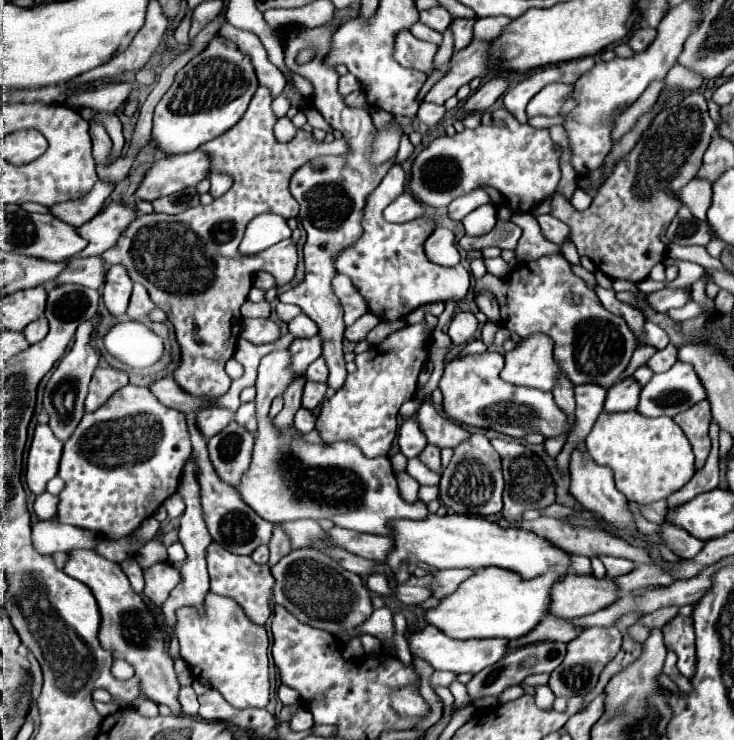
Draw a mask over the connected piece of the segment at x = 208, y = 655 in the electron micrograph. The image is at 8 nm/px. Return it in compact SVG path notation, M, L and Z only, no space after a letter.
M207 594L207 612L201 618L193 608L179 608L177 610L177 638L181 646L181 658L189 664L191 672L199 678L205 678L211 682L215 690L223 694L235 708L265 708L269 702L269 674L267 674L267 632L263 626L253 624L243 608L235 604L235 600L225 596Z

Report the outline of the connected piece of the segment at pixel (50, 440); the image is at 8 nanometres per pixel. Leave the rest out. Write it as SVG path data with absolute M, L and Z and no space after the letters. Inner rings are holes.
M37 424L33 444L27 458L27 486L33 494L43 494L45 484L57 476L63 444L53 436L47 424Z

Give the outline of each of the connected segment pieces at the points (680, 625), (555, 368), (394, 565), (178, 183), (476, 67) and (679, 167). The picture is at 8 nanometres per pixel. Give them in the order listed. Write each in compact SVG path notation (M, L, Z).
M675 616L662 628L664 642L667 648L673 648L677 654L677 668L683 676L691 678L695 674L695 634L691 617Z
M537 332L537 336L527 336L511 352L505 352L501 378L515 386L551 392L551 388L555 388L555 384L565 376L559 362L553 358L551 338Z
M429 514L425 520L393 520L395 548L389 554L387 564L395 572L401 562L417 564L425 562L435 570L445 568L485 568L499 566L511 572L517 572L523 578L535 578L547 572L549 568L567 568L571 570L571 554L555 548L547 538L523 530L523 528L501 528L497 522L481 516L463 516L463 514Z
M195 150L187 154L169 156L157 160L147 172L139 188L135 190L135 198L153 202L155 198L169 196L187 186L197 186L209 174L209 158Z
M475 40L467 48L453 52L453 58L449 62L449 70L441 76L441 80L437 80L431 86L425 100L435 102L435 104L443 104L447 98L455 96L455 92L463 84L469 84L473 78L483 74L483 70L487 66L487 44L489 42Z
M699 92L687 94L655 116L651 128L631 154L615 166L587 210L577 212L563 196L555 194L551 216L569 224L579 256L591 258L611 280L623 278L635 284L645 280L655 264L665 262L667 244L661 236L683 206L677 194L697 176L713 130L715 122L709 118L705 96Z

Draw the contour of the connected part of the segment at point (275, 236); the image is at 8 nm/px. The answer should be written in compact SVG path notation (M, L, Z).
M259 214L255 220L249 222L239 250L243 254L257 254L285 238L291 238L291 230L285 218L277 214Z

